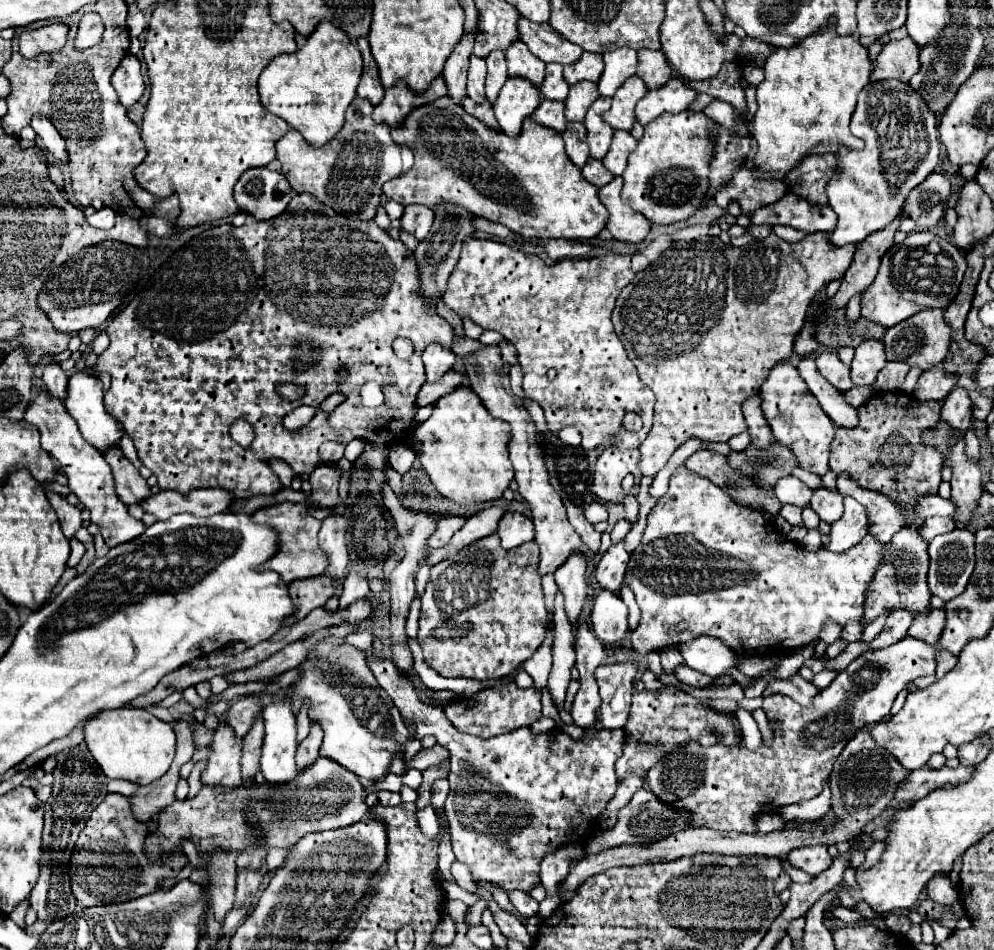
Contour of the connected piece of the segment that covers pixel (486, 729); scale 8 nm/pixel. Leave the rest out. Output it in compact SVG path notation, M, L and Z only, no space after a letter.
M510 681L506 685L482 689L470 697L458 697L456 701L448 703L444 711L450 723L454 723L460 733L470 733L488 739L494 735L516 731L518 727L530 727L534 721L538 721L542 717L542 693L544 689L536 689L534 685L528 689L520 689L514 681Z

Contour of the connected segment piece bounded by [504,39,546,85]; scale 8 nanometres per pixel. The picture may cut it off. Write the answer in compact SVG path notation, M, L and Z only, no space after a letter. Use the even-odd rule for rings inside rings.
M520 39L510 43L510 47L504 51L504 55L506 55L506 65L508 65L510 77L524 77L524 79L532 81L534 85L542 83L546 63L542 63L538 57L534 57L530 53L530 49L526 47L526 43L522 43Z

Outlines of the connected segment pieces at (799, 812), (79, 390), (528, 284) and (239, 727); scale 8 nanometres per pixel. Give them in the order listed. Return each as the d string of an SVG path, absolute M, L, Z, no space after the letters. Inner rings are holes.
M826 779L824 783L824 789L820 795L816 795L814 799L808 799L808 801L802 801L802 803L794 803L794 805L786 805L786 807L780 807L778 813L784 821L792 821L792 819L818 819L822 817L828 809L830 809L830 799L832 799L832 793L830 793L830 781Z
M76 371L68 379L68 391L66 391L64 407L76 419L76 423L78 423L78 427L82 431L82 437L86 441L90 441L94 447L98 447L98 449L104 451L106 447L118 445L118 439L122 435L122 427L106 413L102 397L104 397L104 393L102 393L102 381L100 381L100 377L96 377L92 373L86 373L86 371Z
M466 237L464 243L462 243L462 253L460 253L460 261L456 265L456 269L452 271L450 279L448 279L448 289L446 289L446 295L442 297L444 305L452 311L456 311L460 315L460 319L472 319L474 323L478 323L482 329L494 329L498 333L502 333L518 351L518 361L522 365L522 371L524 371L524 379L532 379L532 393L536 393L536 403L544 409L546 417L548 417L548 427L550 431L560 431L562 427L576 427L582 435L582 447L584 449L602 449L602 453L598 457L598 461L595 465L595 471L593 472L592 491L594 495L600 499L600 501L612 501L612 503L618 503L622 501L626 495L636 495L638 491L638 483L634 485L632 491L624 491L622 489L622 479L624 475L628 473L634 473L634 475L640 475L636 463L638 463L638 447L640 443L646 439L650 427L652 427L652 415L654 415L654 393L640 381L638 377L638 371L634 367L634 363L628 359L626 355L626 349L624 345L620 343L620 339L614 335L614 327L612 327L612 321L610 321L610 315L612 315L612 309L614 309L614 303L616 303L616 297L620 295L622 287L626 287L630 283L630 279L642 271L644 267L648 267L650 261L642 255L642 253L634 253L634 255L602 255L602 257L592 257L592 259L562 259L558 261L556 265L546 265L538 255L532 255L532 253L522 253L518 249L512 249L510 245L506 243L498 243L498 241L490 241L490 239L476 239L476 237ZM548 369L556 369L556 379L554 381L548 381L546 377L546 371ZM644 411L644 425L642 425L642 431L638 433L628 433L624 431L622 427L622 419L626 413L642 413Z
M244 695L232 703L226 713L226 721L234 727L236 735L246 735L254 721L262 715L262 699L256 695Z

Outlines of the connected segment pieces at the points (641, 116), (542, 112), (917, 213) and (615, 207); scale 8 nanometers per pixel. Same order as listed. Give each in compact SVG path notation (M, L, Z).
M670 79L666 85L648 91L636 105L636 119L640 125L650 123L662 113L678 113L688 109L696 99L696 91L688 89L680 79Z
M544 99L538 105L538 109L532 113L532 119L538 121L540 125L552 127L558 133L562 133L564 127L568 125L568 121L564 117L564 103L558 103L558 101L546 101Z
M932 173L918 187L914 187L914 191L910 191L904 211L920 229L930 229L944 217L948 197L950 181L942 173Z
M614 177L610 185L598 189L598 197L610 213L606 227L618 241L640 243L648 235L652 223L646 217L638 215L638 211L634 211L626 201L622 201L620 191L622 191L622 177Z

